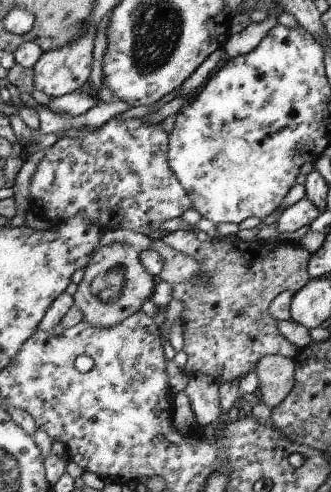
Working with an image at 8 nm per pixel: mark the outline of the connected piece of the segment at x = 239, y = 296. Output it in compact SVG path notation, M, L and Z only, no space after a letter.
M177 230L165 236L163 242L190 256L199 263L196 280L199 284L186 284L186 282L172 285L172 298L183 300L183 311L178 318L182 325L184 345L181 355L185 358L183 368L186 376L207 375L215 383L235 381L243 378L245 374L255 370L257 361L265 355L280 354L290 359L297 356L299 350L293 346L278 331L278 319L270 313L270 306L274 298L283 291L298 291L309 279L307 265L310 253L300 244L287 241L259 239L242 240L238 235L208 238L199 241L196 230Z

